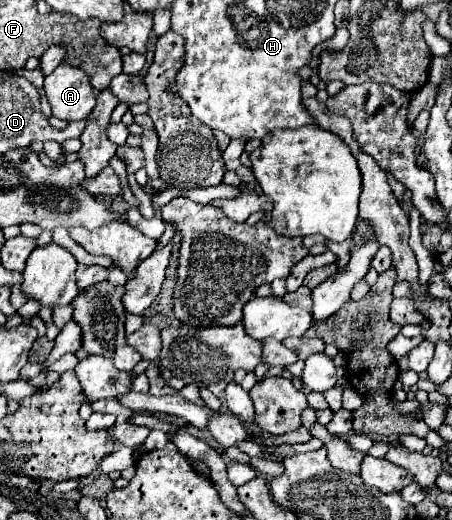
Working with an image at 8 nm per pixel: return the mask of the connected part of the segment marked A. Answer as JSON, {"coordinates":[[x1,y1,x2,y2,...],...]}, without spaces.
{"coordinates":[[62,62,44,80,44,92,52,108,52,116,60,120,84,120,94,110,96,92,90,86,86,72]]}

